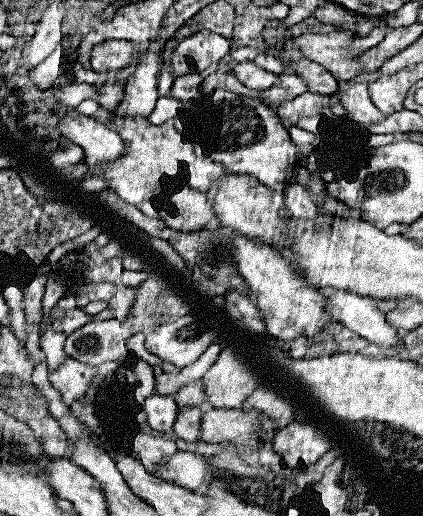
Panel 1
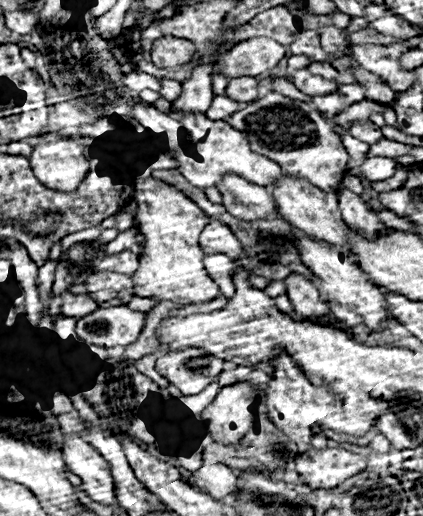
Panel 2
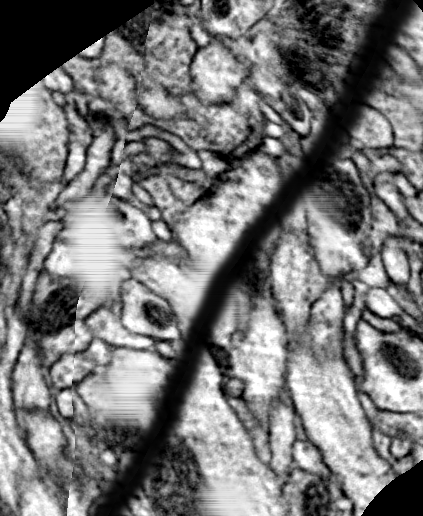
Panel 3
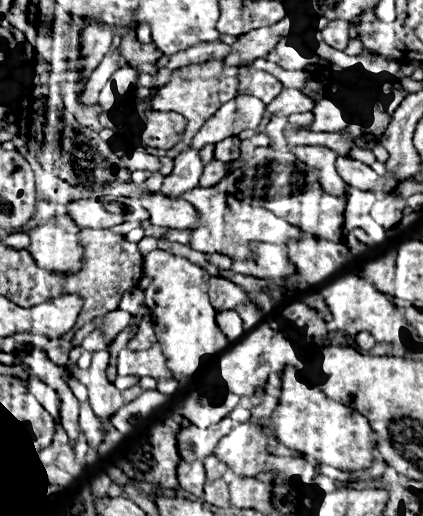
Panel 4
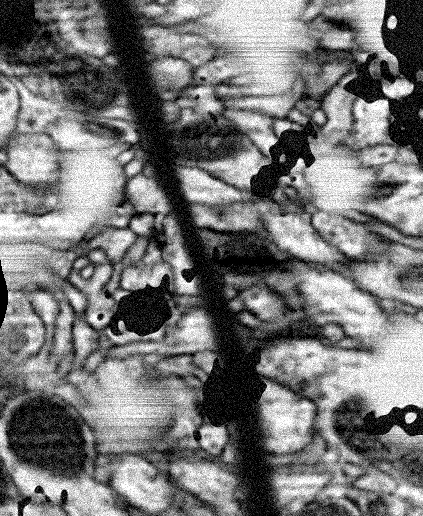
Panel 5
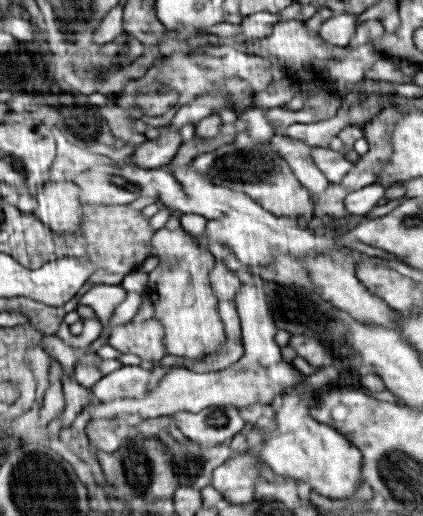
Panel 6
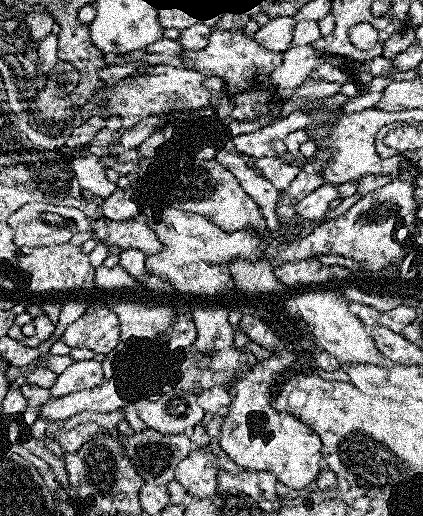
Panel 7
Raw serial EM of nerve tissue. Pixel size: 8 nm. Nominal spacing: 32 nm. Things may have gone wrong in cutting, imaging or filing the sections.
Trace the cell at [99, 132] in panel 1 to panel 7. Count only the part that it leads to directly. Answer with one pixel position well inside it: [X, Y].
[134, 235]

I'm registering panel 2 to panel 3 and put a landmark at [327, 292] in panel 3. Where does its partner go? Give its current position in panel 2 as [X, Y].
[342, 199]

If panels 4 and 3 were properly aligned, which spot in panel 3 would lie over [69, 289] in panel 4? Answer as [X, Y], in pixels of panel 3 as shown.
[188, 100]

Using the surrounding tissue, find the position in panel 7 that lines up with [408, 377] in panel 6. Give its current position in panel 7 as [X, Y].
[339, 329]

